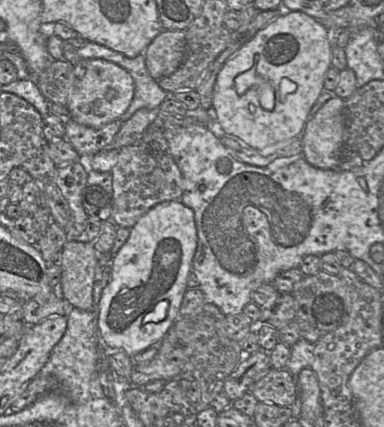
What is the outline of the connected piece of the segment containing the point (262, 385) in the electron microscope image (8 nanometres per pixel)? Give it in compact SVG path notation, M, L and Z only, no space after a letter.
M272 368L249 391L258 402L290 407L297 398L297 381L287 369Z

